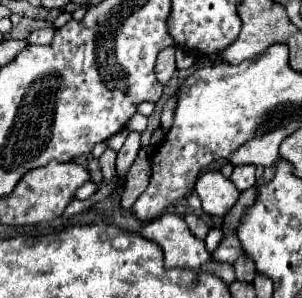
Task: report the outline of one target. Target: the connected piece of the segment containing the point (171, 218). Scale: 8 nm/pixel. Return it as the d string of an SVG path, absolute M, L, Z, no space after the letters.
M165 213L163 217L159 217L159 221L147 223L143 227L141 235L145 239L155 241L163 249L163 253L165 253L165 269L191 269L191 271L197 271L197 269L201 269L203 263L211 261L211 253L205 249L205 241L191 235L187 223L175 213Z

